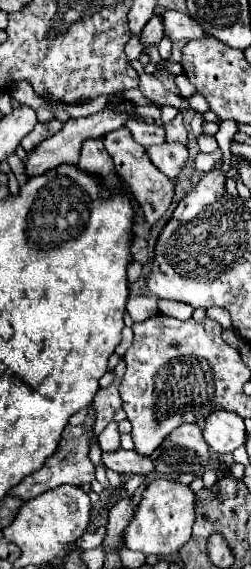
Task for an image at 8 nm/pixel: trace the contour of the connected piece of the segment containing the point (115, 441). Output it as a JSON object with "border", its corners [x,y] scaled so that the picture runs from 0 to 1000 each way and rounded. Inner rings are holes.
{"border":[[[434,742],[426,752],[394,763],[394,780],[410,794],[450,794],[474,787],[474,759],[466,759],[466,742]]]}

